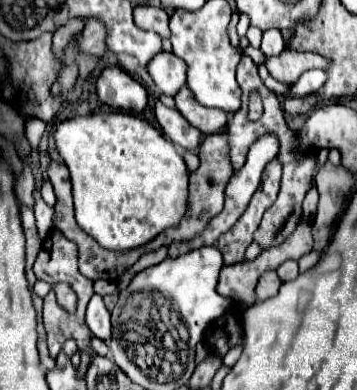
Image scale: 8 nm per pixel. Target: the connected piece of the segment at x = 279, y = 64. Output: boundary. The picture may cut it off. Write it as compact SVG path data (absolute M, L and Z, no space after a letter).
M285 49L277 57L267 57L265 67L269 69L271 77L275 77L285 85L291 85L309 69L325 69L327 59L323 59L317 53L299 53L299 51Z

